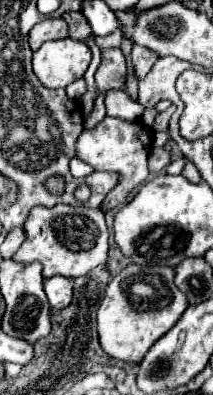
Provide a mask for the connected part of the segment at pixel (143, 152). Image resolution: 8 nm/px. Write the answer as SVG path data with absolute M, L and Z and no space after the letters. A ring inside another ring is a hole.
M104 117L96 127L84 129L76 141L76 155L90 163L96 171L116 171L118 185L106 195L102 211L124 205L134 189L138 189L148 179L148 153L150 153L152 133L140 121L122 121L114 117Z

